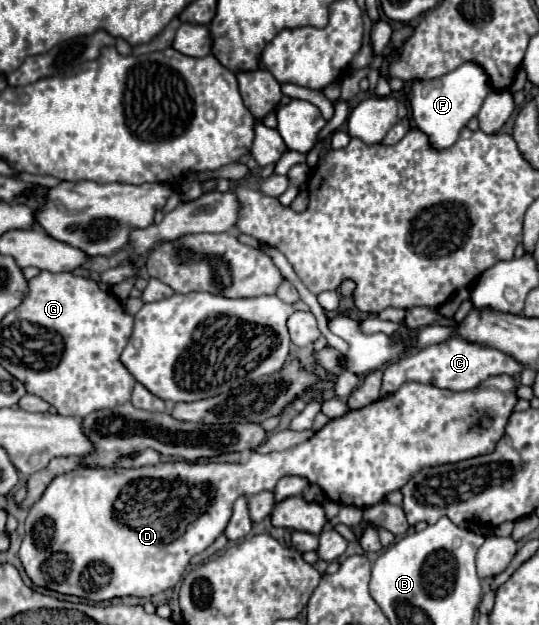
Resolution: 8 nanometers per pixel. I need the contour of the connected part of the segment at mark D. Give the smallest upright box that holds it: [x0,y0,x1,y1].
[18,375,518,601]

